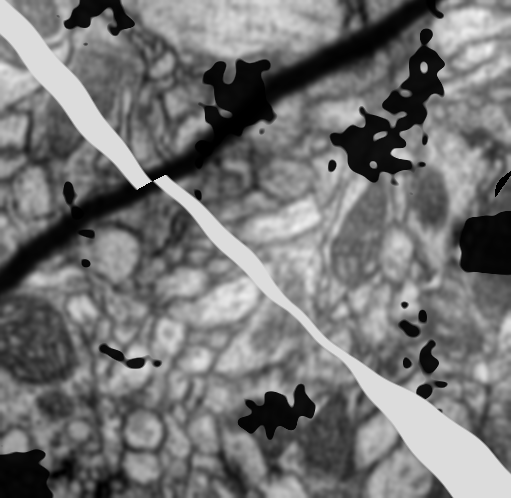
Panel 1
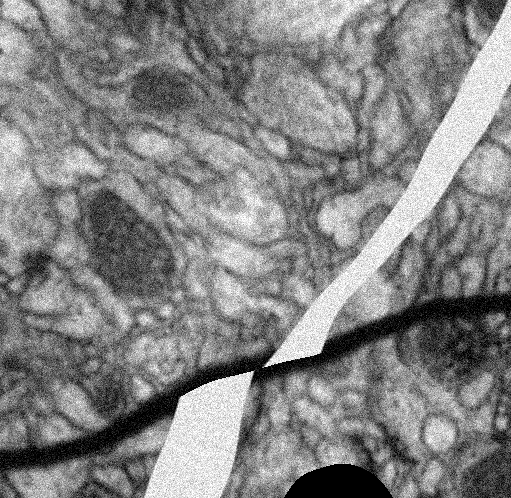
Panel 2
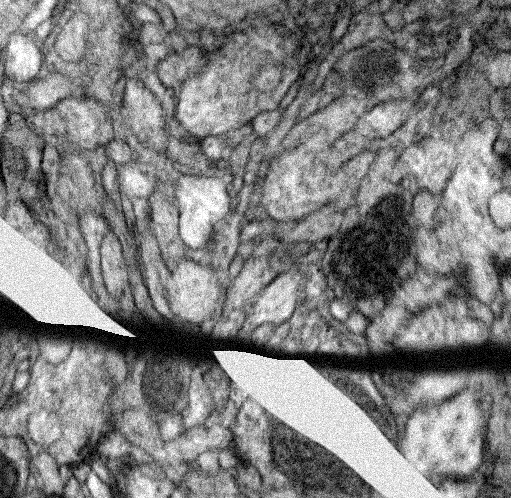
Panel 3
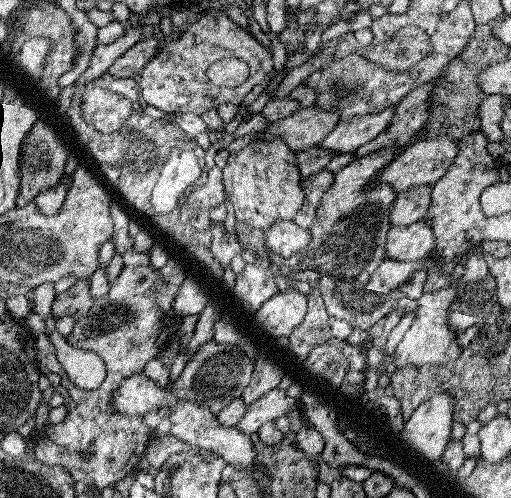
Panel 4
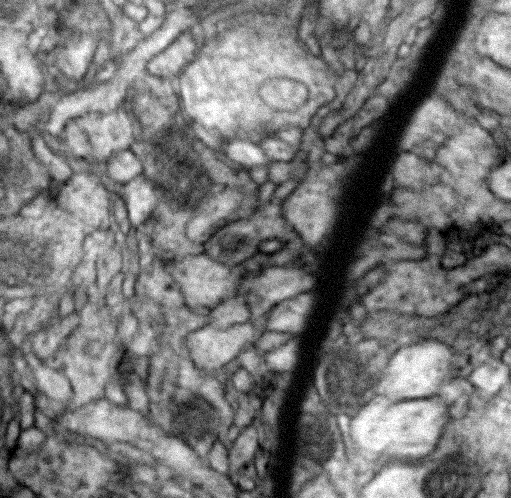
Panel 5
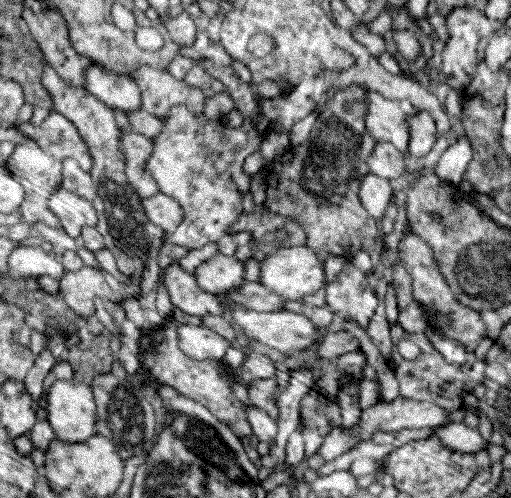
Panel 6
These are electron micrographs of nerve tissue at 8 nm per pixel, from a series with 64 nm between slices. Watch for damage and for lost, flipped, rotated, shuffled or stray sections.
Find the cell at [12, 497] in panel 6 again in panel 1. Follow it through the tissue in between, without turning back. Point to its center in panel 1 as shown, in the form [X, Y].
[502, 449]

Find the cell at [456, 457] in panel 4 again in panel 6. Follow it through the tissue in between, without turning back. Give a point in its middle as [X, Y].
[40, 435]

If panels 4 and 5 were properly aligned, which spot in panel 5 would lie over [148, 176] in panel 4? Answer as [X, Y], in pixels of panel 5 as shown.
[185, 207]

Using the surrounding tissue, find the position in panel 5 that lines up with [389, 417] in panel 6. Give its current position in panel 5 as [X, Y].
[114, 422]

